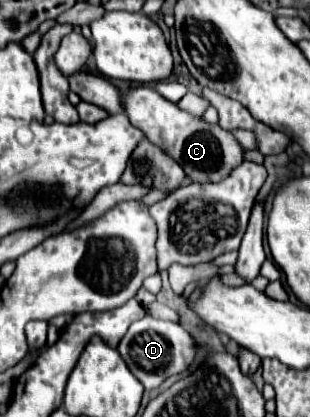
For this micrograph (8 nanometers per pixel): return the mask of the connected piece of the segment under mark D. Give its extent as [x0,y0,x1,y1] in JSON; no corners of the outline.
[118,315,194,389]

